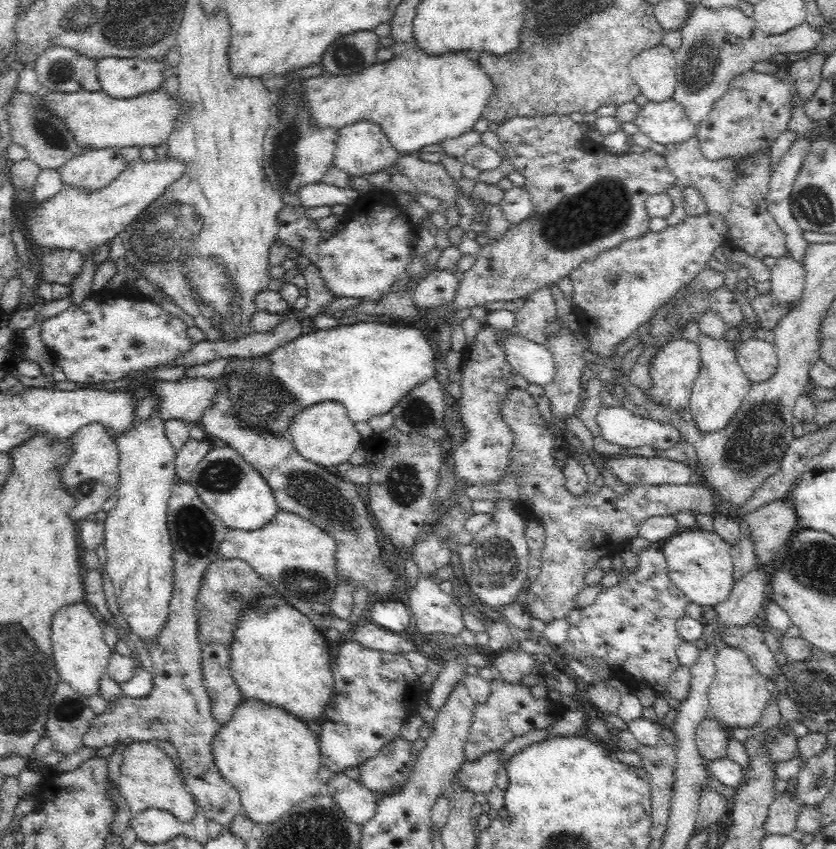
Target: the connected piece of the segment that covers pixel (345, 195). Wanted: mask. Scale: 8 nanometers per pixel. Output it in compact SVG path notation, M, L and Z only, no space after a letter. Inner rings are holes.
M322 181L307 184L297 189L301 204L310 208L316 206L334 206L334 204L347 204L349 207L359 198L360 192L350 187L340 188Z

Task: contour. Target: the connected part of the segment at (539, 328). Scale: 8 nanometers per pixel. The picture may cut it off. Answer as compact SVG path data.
M538 288L515 312L515 325L511 332L536 344L544 345L547 340L544 330L554 320L556 314L557 308L550 289Z

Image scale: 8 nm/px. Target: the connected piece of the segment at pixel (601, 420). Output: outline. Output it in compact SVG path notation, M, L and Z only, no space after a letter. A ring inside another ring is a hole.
M623 406L601 407L596 414L596 423L601 438L615 448L651 446L666 450L682 440L680 431L672 425L634 416Z

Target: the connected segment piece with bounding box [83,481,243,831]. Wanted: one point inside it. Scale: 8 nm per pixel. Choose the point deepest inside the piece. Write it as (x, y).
(178, 710)

